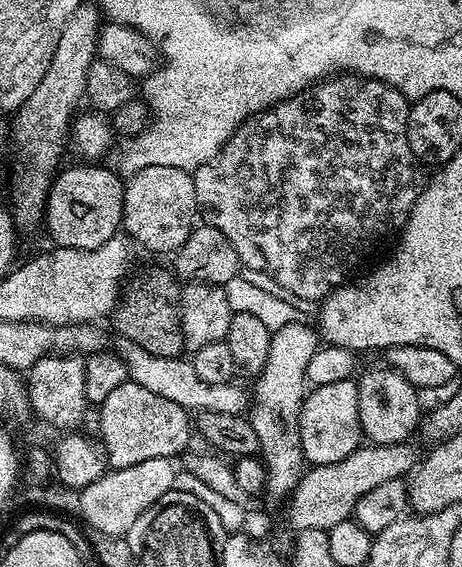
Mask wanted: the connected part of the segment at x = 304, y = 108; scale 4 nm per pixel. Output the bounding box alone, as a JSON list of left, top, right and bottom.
[192,75,418,302]

